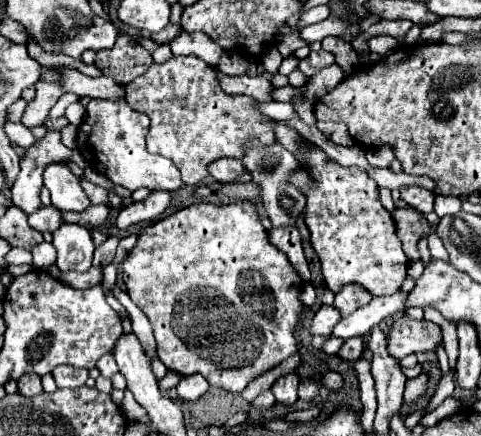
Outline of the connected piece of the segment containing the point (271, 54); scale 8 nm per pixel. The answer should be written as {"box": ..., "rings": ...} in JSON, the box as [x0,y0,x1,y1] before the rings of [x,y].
{"box":[262,49,282,75],"rings":[[[270,49],[266,55],[262,55],[262,67],[264,67],[270,75],[276,75],[276,73],[278,73],[280,63],[282,63],[282,55],[278,53],[278,49]]]}

